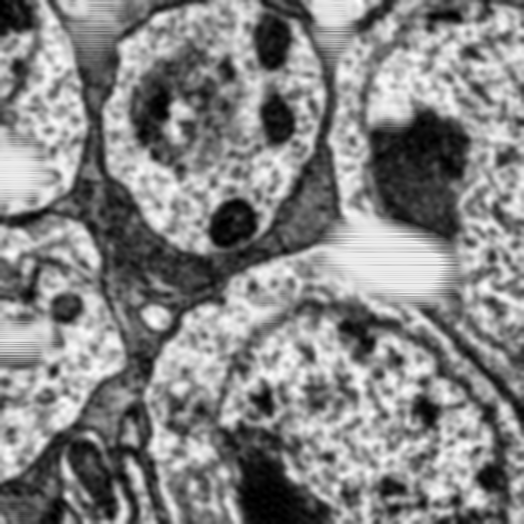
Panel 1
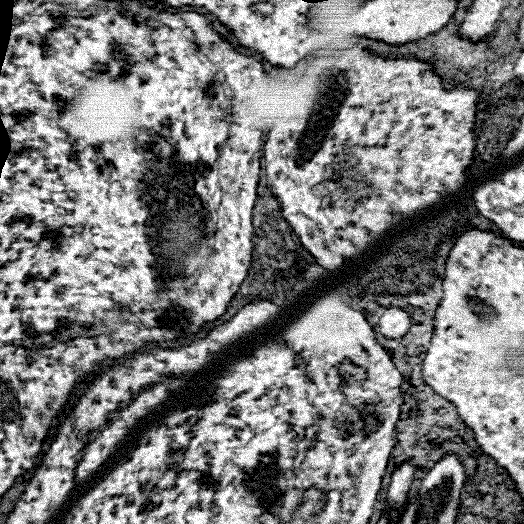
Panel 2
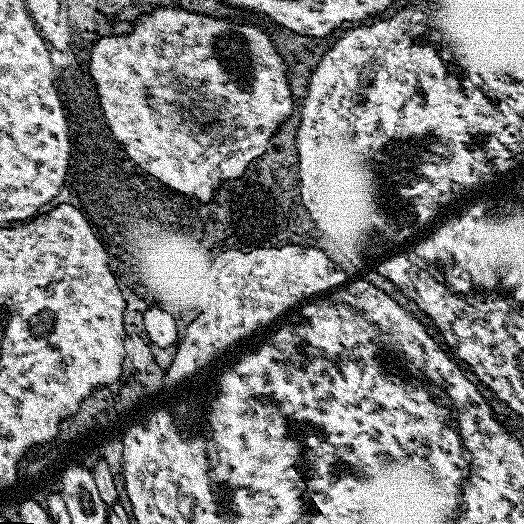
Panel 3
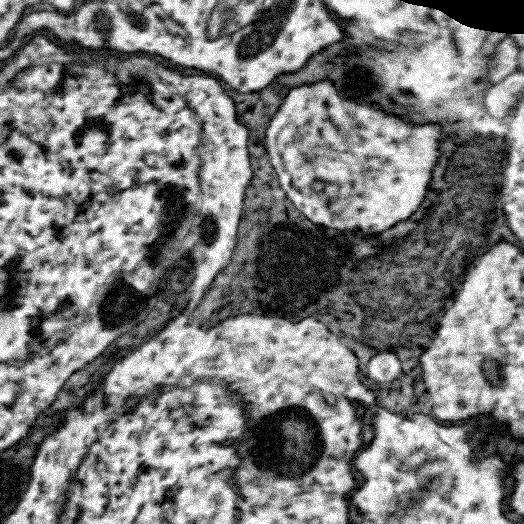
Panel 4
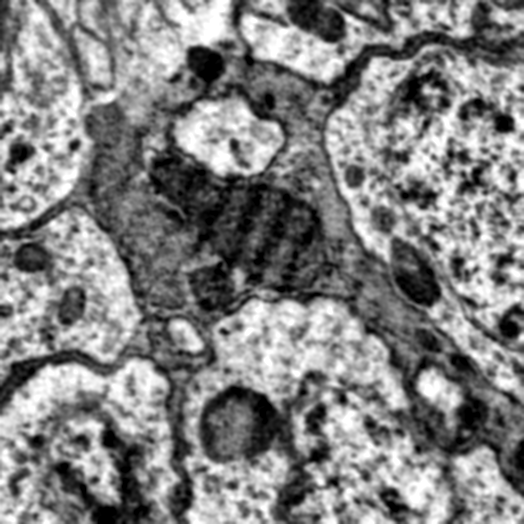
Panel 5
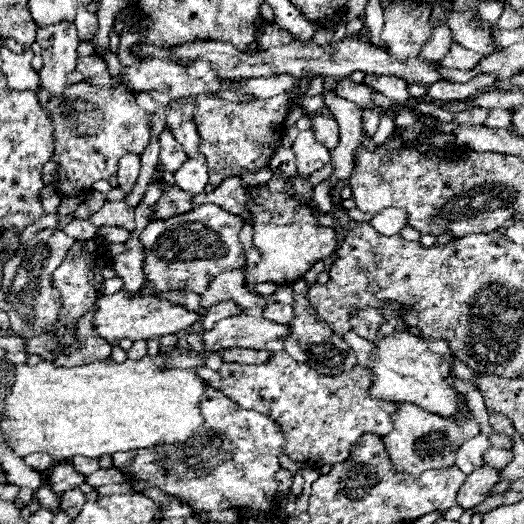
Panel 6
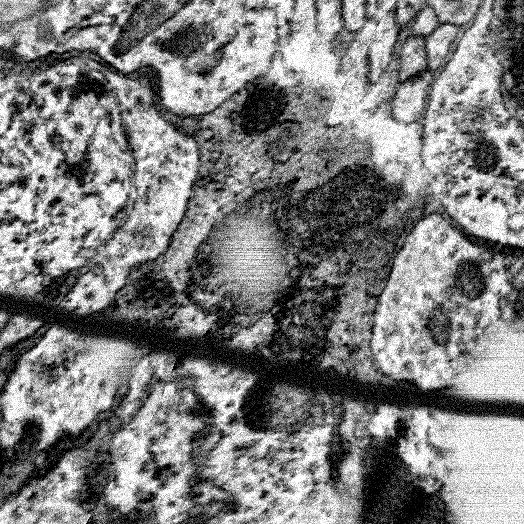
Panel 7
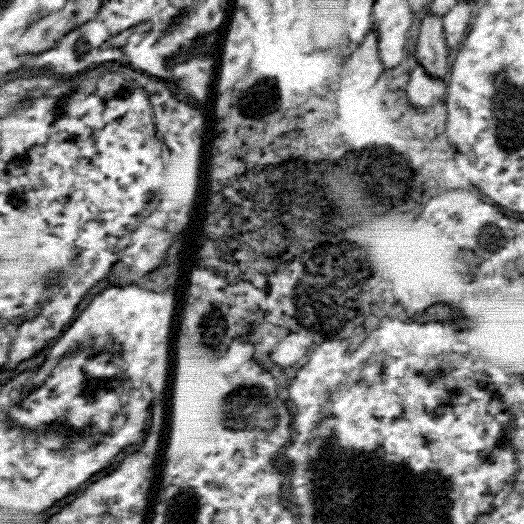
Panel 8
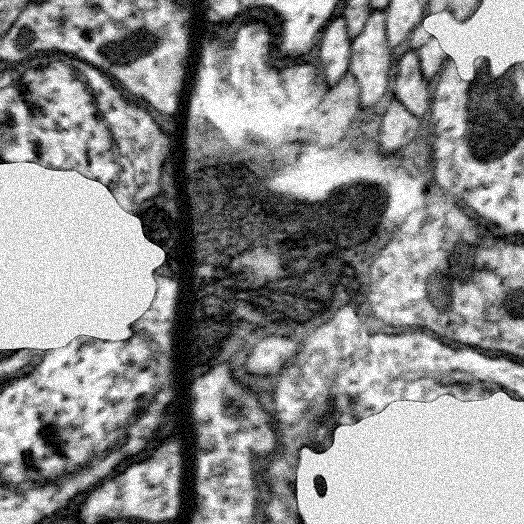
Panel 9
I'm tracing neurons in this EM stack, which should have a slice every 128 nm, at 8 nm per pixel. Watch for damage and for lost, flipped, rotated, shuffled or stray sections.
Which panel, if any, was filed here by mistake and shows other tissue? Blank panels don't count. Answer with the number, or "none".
6

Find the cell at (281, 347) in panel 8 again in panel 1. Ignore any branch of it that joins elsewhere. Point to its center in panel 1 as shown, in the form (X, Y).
(158, 318)

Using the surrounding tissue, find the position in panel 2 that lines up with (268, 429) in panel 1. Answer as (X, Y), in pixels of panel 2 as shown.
(275, 416)

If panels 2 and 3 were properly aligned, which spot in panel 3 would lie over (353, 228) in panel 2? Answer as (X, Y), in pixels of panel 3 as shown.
(202, 162)

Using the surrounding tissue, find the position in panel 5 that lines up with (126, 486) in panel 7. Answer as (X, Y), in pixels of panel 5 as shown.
(385, 489)

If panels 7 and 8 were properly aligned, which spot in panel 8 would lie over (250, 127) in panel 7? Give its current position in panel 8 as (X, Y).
(251, 108)

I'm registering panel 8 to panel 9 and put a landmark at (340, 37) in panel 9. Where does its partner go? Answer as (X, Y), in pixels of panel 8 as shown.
(360, 16)

